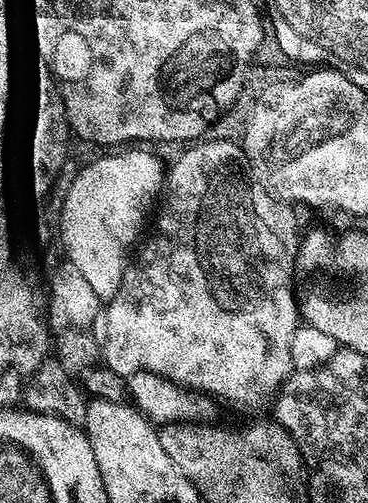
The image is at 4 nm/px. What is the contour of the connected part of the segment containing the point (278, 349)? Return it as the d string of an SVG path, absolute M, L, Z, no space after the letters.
M210 139L188 146L191 148L172 167L170 164L167 187L169 191L171 189L171 194L167 197L168 207L159 219L159 231L167 238L167 248L160 255L153 256L144 267L139 267L136 271L135 268L128 270L119 286L119 292L106 304L107 344L102 344L101 355L110 371L124 377L136 375L140 370L151 371L155 375L164 375L166 379L181 383L188 389L206 393L216 400L219 398L228 399L231 403L259 403L266 395L272 396L293 371L289 341L293 339L295 330L301 326L300 304L295 298L293 286L301 230L299 231L299 223L295 220L294 213L290 211L292 208L272 195L258 178L246 175L249 163L242 146L236 140L234 143L231 139Z

